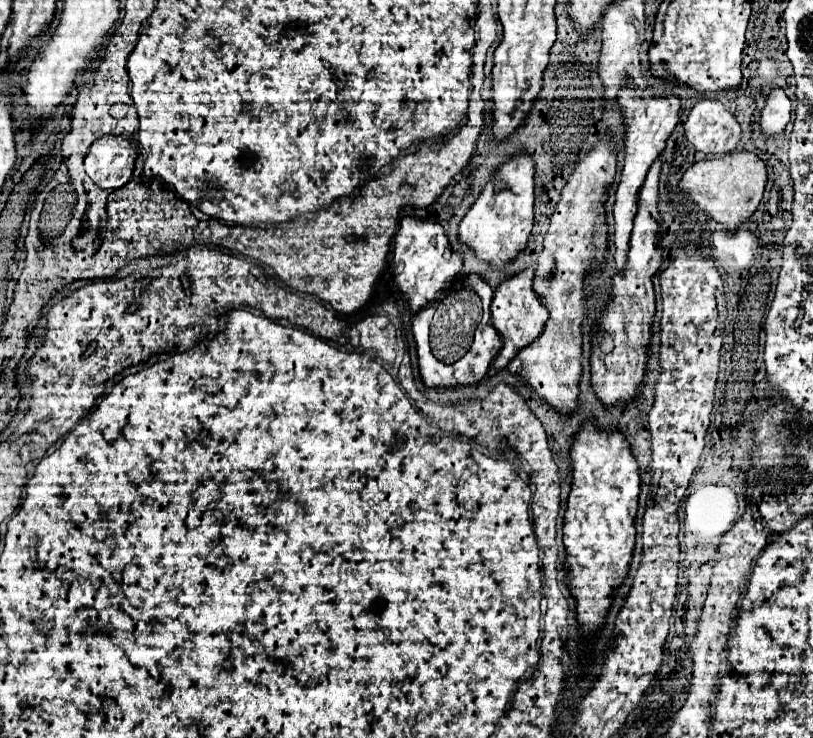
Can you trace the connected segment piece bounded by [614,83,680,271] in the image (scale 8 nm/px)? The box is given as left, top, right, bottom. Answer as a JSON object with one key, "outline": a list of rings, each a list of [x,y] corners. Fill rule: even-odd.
{"outline":[[[624,83],[622,91],[618,93],[618,103],[622,107],[622,113],[626,117],[626,127],[628,127],[626,139],[624,139],[624,169],[622,169],[618,189],[616,189],[616,205],[614,205],[614,221],[616,221],[614,223],[614,245],[616,245],[614,261],[616,261],[618,271],[624,269],[624,261],[626,261],[626,253],[628,253],[628,239],[630,239],[630,231],[632,231],[632,219],[634,219],[636,203],[638,203],[638,191],[646,179],[646,173],[648,173],[652,161],[664,151],[666,139],[674,131],[674,127],[678,123],[678,113],[680,113],[678,95],[658,97],[658,95],[650,95],[652,91],[654,91],[652,87],[640,89],[634,83]],[[640,91],[644,91],[648,95],[638,95]]]}

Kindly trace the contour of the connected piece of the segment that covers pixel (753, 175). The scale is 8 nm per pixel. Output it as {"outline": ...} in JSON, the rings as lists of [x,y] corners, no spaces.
{"outline":[[[730,153],[714,159],[702,159],[694,163],[678,183],[680,191],[692,197],[692,205],[698,207],[708,219],[724,225],[730,233],[738,229],[758,209],[766,185],[766,167],[754,153]]]}

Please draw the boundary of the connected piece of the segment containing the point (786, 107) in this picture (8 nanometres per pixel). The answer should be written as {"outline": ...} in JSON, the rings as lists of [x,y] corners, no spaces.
{"outline":[[[772,89],[760,115],[760,133],[764,137],[780,135],[790,123],[790,99],[784,89]]]}

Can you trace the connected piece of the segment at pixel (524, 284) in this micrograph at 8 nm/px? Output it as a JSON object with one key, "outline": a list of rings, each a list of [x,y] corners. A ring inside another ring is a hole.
{"outline":[[[534,267],[524,269],[504,281],[500,281],[500,285],[494,291],[494,299],[492,299],[492,325],[496,327],[496,331],[502,335],[502,349],[500,349],[500,357],[496,357],[492,361],[492,371],[488,375],[494,375],[496,371],[504,369],[510,363],[510,357],[514,357],[514,353],[522,347],[526,347],[530,341],[534,341],[548,319],[548,309],[544,307],[540,295],[534,291],[532,287],[534,283]]]}

